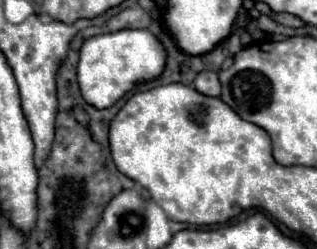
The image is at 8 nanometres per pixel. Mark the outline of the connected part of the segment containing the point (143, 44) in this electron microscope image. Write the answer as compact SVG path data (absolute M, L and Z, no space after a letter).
M119 30L111 34L99 34L81 46L77 64L79 88L85 102L95 108L109 108L131 88L155 80L159 74L163 74L165 64L167 50L163 50L159 38L149 30Z

